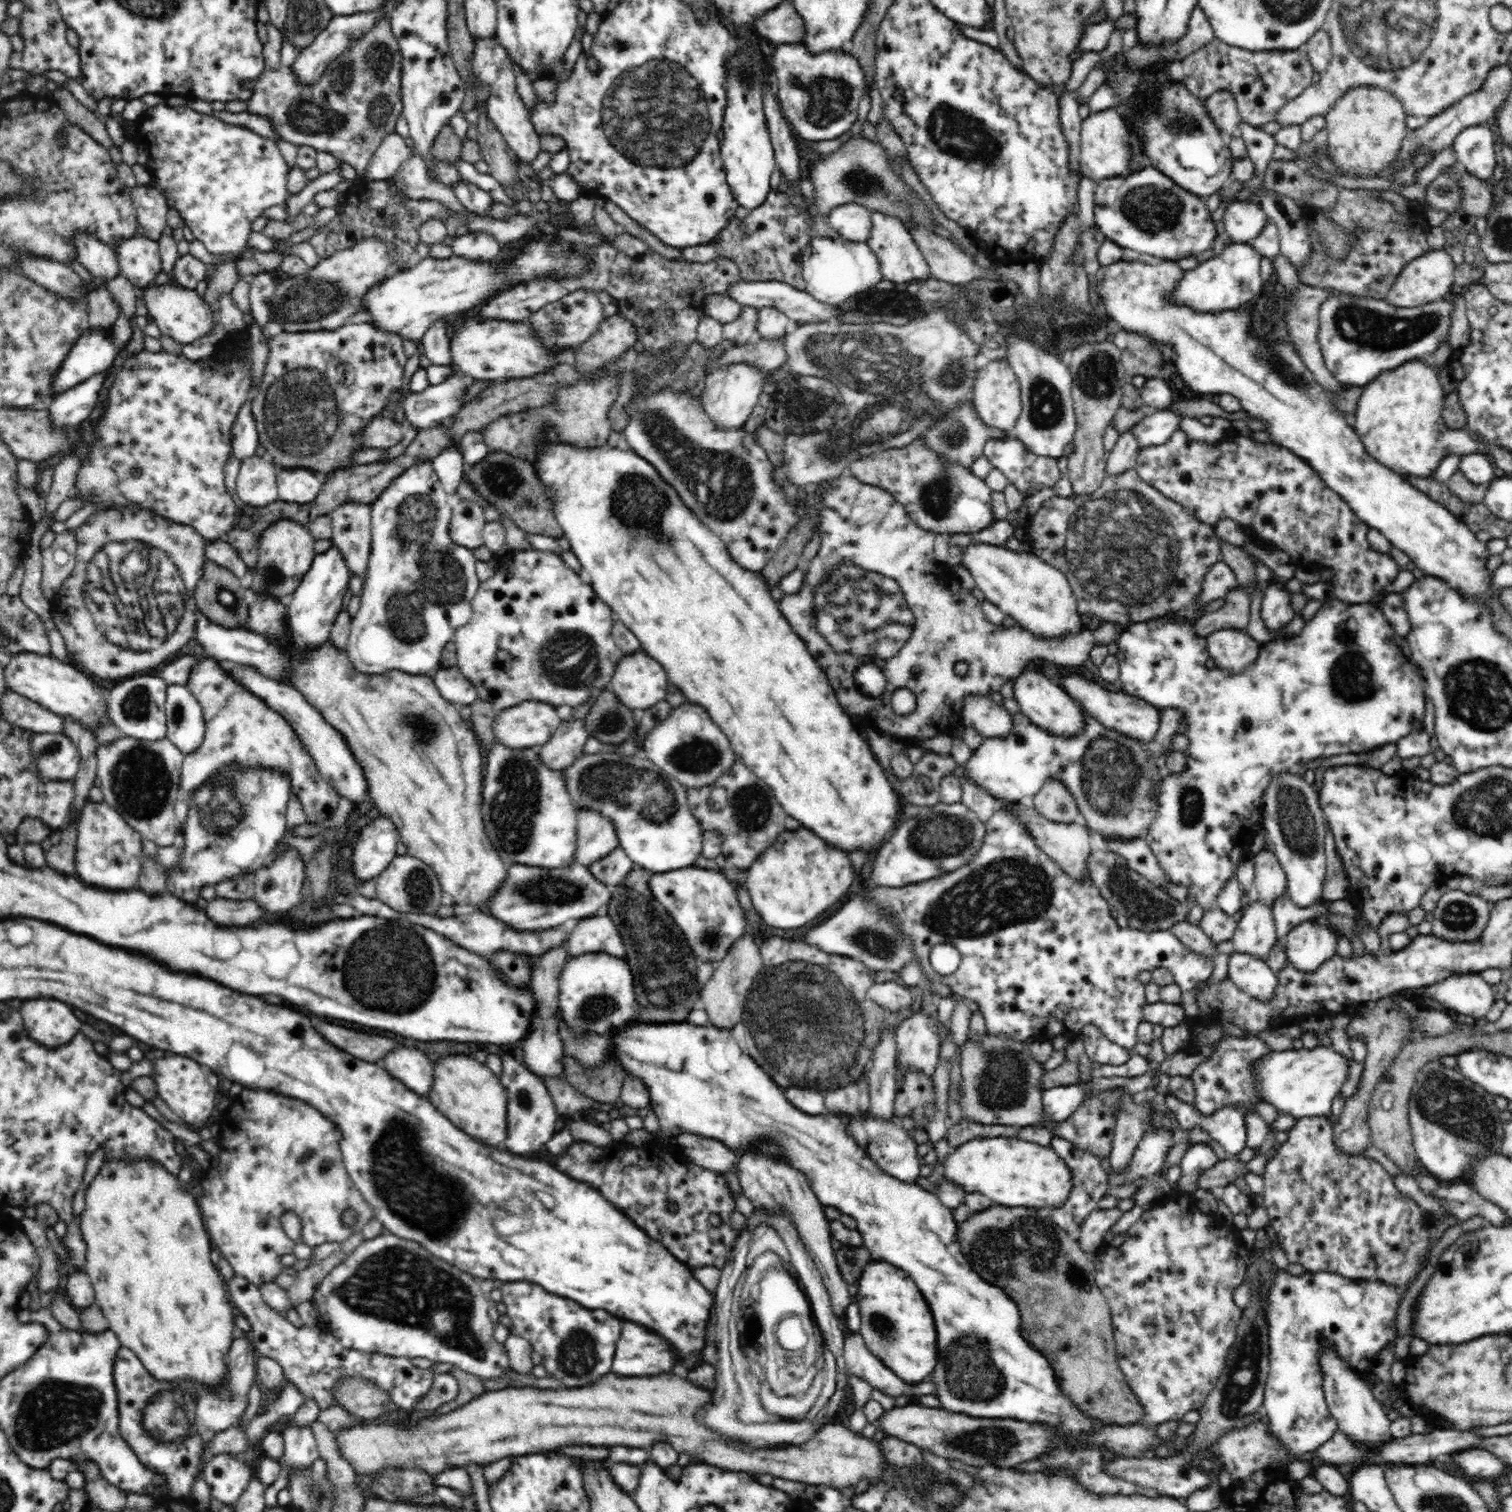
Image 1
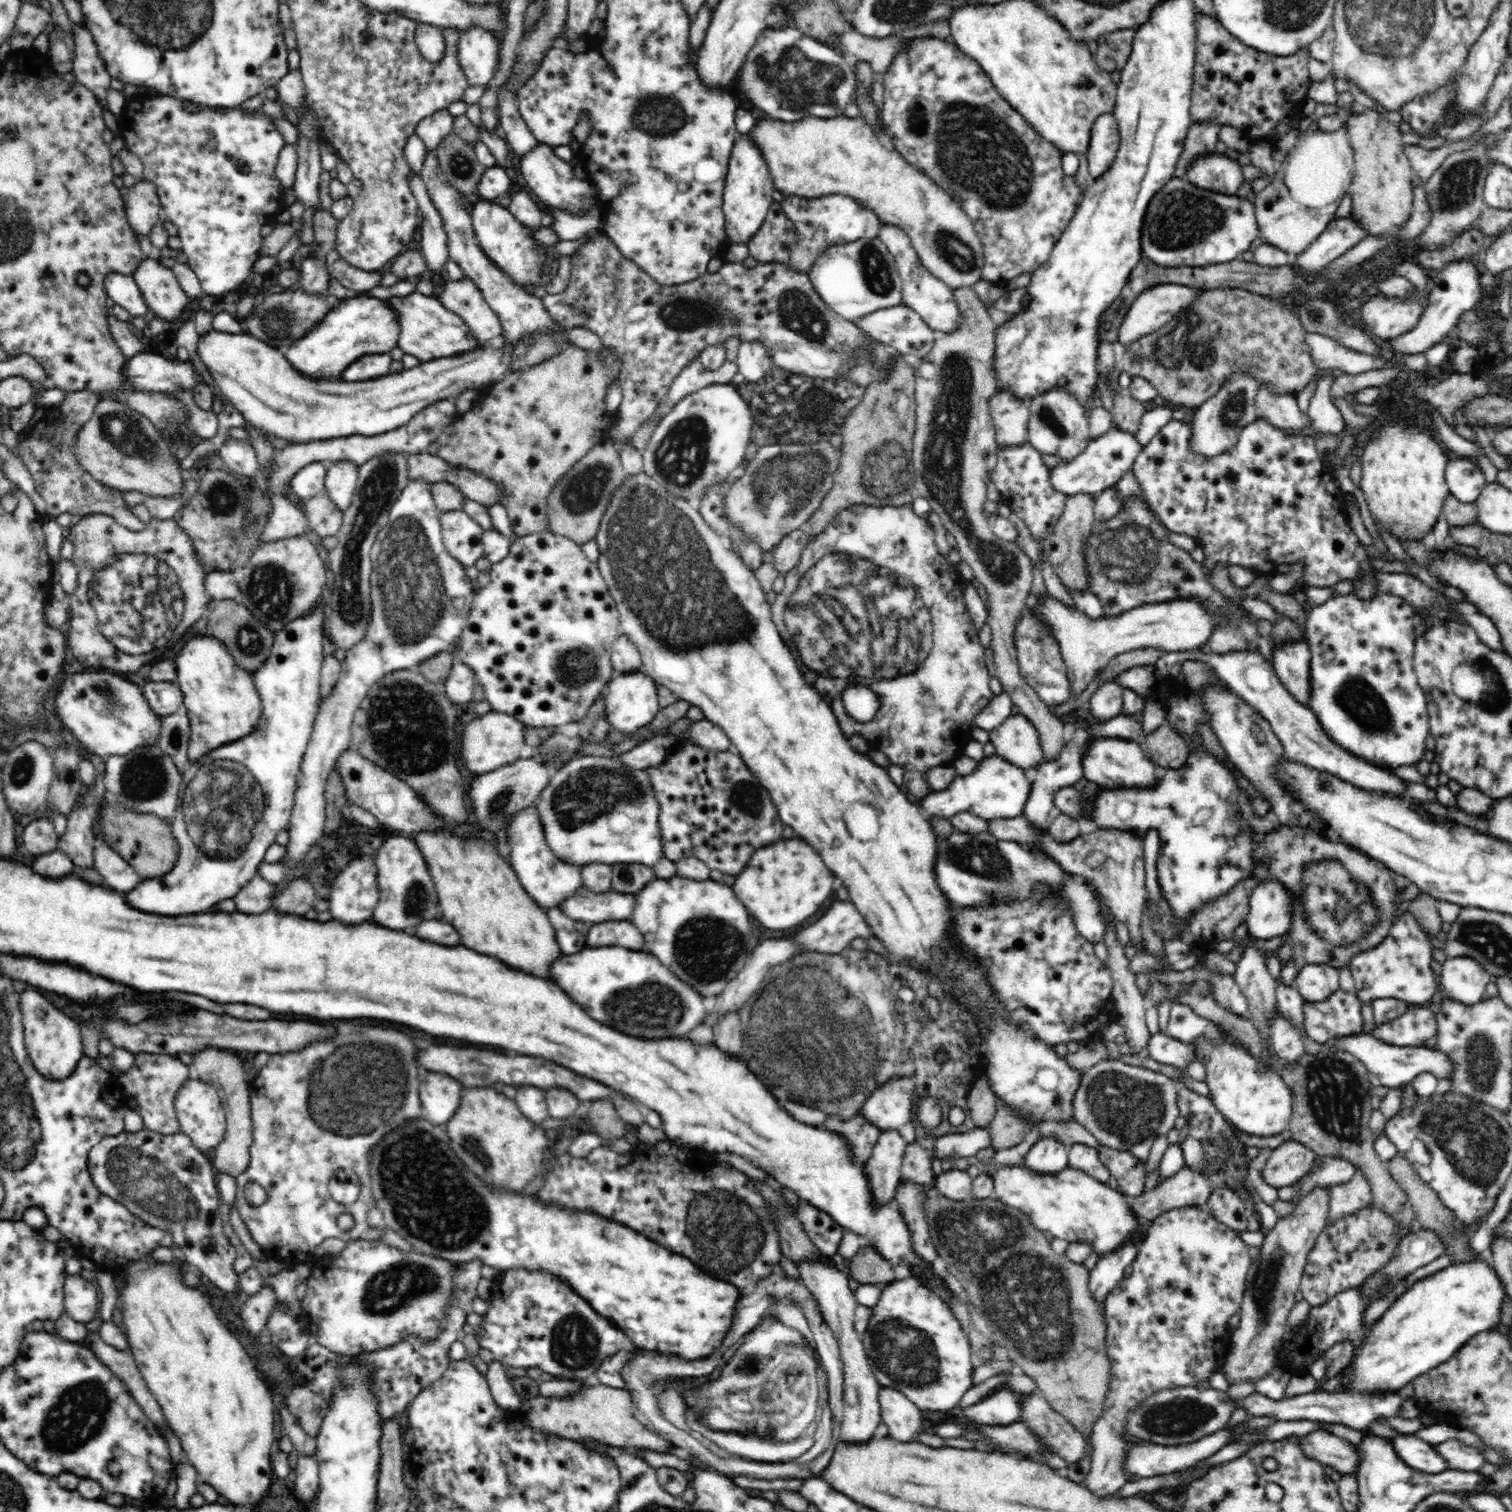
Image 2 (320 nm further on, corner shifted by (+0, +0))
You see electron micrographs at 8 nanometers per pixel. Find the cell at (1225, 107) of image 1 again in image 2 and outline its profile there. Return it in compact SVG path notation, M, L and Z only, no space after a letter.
M1204 120L1204 122L1194 122L1188 129L1183 144L1183 151L1177 162L1175 176L1184 178L1190 162L1194 162L1202 154L1212 154L1216 142L1218 142L1218 133L1222 124L1213 120Z

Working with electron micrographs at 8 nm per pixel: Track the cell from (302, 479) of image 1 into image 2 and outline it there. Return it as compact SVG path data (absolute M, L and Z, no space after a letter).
M312 463L302 468L288 483L289 490L295 492L300 499L312 499L317 495L326 493L325 478L328 463Z

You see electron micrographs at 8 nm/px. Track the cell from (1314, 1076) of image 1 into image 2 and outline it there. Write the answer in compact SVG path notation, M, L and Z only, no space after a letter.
M1202 1036L1194 1040L1192 1045L1205 1066L1209 1099L1227 1123L1250 1136L1274 1136L1288 1129L1292 1095L1278 1072L1272 1068L1260 1067L1258 1060L1248 1050L1228 1042L1213 1044Z

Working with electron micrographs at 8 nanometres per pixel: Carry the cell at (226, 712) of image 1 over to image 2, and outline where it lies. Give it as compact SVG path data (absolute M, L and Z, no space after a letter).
M199 635L186 642L175 660L177 672L177 685L183 692L183 709L190 719L190 740L187 746L189 760L197 761L204 754L224 744L237 741L253 731L260 716L262 716L261 698L256 690L253 675L244 670L235 658L228 652L222 641L211 635Z

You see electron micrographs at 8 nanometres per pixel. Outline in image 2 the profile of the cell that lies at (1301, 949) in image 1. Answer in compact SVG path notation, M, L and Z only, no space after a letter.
M1326 964L1304 965L1294 986L1305 1003L1323 1002L1339 990L1339 970Z

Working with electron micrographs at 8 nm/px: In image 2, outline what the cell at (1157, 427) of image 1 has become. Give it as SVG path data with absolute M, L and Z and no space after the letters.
M1115 426L1110 432L1092 439L1083 454L1073 458L1069 463L1060 463L1050 469L1050 484L1054 490L1066 497L1075 494L1094 494L1108 487L1115 486L1124 474L1132 471L1136 458L1142 454L1142 445L1136 441L1136 436L1130 432L1118 430Z

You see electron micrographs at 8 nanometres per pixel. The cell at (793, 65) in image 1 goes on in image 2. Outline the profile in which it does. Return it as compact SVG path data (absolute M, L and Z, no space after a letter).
M786 27L783 30L767 29L756 44L749 50L740 69L738 88L748 100L768 114L771 119L784 122L796 122L806 117L806 108L810 106L810 116L842 117L844 109L853 100L858 84L855 69L851 61L836 49L814 41L800 30Z

